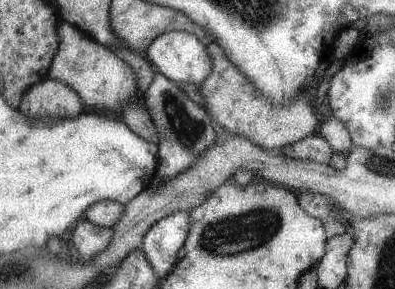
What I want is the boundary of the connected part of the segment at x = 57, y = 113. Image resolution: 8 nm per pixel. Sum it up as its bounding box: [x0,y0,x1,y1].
[18,77,82,119]

